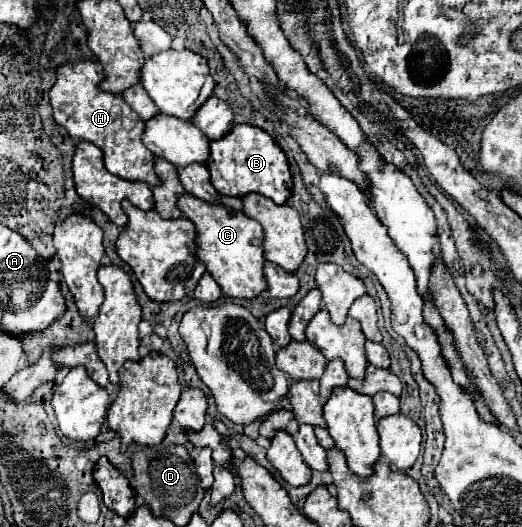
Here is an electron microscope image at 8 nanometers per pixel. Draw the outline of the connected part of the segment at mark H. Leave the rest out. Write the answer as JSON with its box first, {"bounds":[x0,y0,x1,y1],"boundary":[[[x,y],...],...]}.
{"bounds":[48,60,158,186],"boundary":[[[76,60],[66,62],[56,68],[56,84],[50,88],[48,98],[54,110],[54,120],[66,132],[78,140],[88,140],[96,144],[104,152],[104,166],[108,172],[132,180],[132,182],[146,182],[150,186],[158,184],[158,176],[154,174],[152,160],[154,156],[140,144],[140,132],[144,130],[142,120],[136,118],[136,126],[132,130],[126,130],[122,126],[122,120],[132,116],[130,106],[124,102],[124,98],[118,94],[102,92],[98,88],[98,82],[104,78],[104,70],[96,60]]]}

